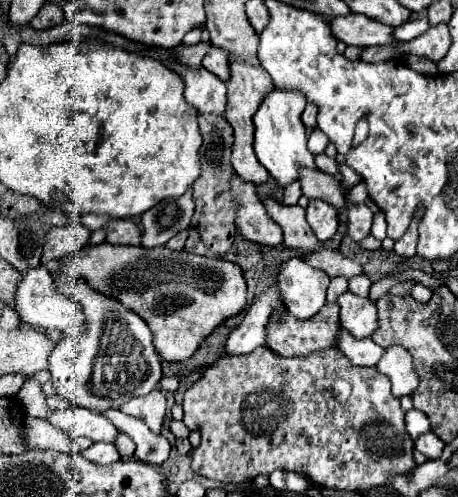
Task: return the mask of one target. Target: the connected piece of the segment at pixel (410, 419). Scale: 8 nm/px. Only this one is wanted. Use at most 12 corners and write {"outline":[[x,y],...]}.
{"outline":[[418,409],[406,413],[406,431],[416,441],[430,431],[428,417]]}

